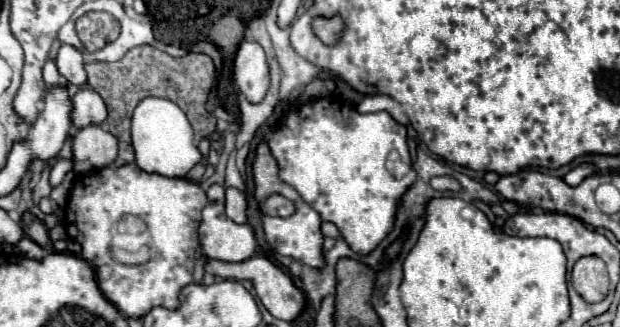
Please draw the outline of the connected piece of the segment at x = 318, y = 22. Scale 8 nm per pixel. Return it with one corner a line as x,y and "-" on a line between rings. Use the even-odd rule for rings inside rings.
319,17
319,19
315,19
315,31
317,31
317,35
321,37
321,41
325,41
325,43
335,43
337,41
337,35
341,33
341,29
345,27
343,25
343,21
339,19
339,17
333,17
333,19
323,19
323,17

